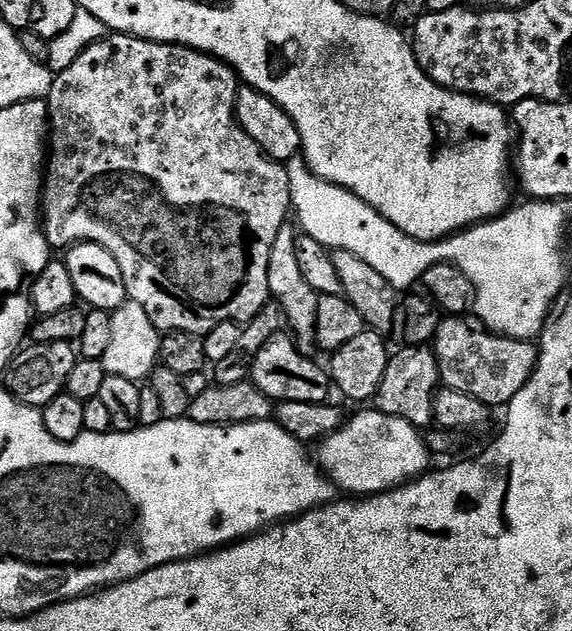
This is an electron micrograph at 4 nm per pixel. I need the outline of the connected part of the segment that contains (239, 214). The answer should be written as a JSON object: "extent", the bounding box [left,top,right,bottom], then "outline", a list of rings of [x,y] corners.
{"extent":[41,33,292,336],"outline":[[[108,33],[100,42],[94,42],[69,68],[58,71],[51,79],[51,92],[47,95],[49,123],[49,157],[45,162],[45,181],[41,199],[41,221],[47,244],[52,248],[70,248],[81,242],[96,242],[117,260],[125,280],[127,297],[141,304],[149,320],[161,332],[184,330],[200,336],[208,334],[217,324],[237,322],[246,324],[263,311],[272,301],[269,288],[269,251],[277,232],[292,213],[289,176],[284,163],[274,162],[235,118],[235,101],[241,85],[234,70],[225,62],[212,58],[202,50],[170,42],[151,42],[134,34]]]}

